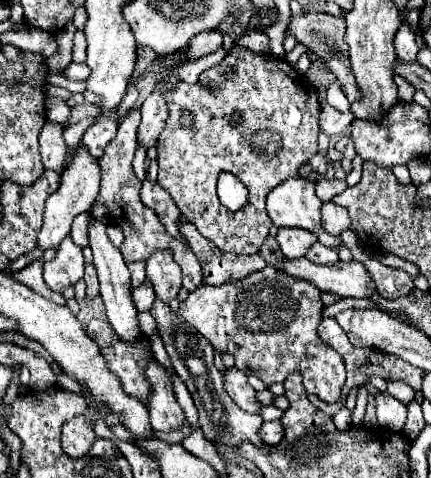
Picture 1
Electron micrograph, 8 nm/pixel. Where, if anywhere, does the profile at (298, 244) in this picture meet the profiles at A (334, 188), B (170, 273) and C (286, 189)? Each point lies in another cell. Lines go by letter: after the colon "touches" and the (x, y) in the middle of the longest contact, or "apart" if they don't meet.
A: apart
B: apart
C: touches (303, 229)

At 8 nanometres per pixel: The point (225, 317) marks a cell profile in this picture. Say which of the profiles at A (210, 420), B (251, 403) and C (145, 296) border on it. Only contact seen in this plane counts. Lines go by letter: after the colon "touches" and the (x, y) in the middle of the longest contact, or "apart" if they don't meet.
A: touches (196, 330)
B: touches (240, 369)
C: apart

